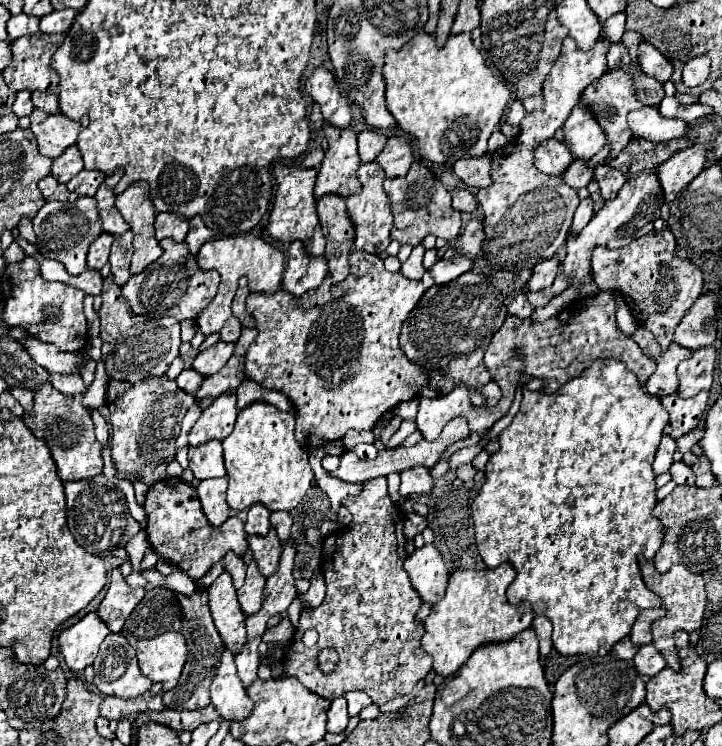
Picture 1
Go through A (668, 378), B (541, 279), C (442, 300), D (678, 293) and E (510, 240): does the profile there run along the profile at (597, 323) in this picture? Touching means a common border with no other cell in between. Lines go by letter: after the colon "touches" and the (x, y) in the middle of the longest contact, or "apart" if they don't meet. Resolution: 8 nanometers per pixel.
A: touches (650, 375)
B: apart
C: touches (488, 345)
D: touches (611, 288)
E: apart

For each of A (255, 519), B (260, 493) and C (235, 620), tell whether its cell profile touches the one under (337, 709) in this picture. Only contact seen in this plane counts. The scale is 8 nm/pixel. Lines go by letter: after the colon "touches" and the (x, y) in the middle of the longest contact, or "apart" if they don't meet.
A: apart
B: apart
C: apart

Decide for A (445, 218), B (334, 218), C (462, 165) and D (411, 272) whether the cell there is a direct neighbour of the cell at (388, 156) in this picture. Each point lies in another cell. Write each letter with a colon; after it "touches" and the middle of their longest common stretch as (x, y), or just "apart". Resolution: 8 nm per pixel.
A: touches (405, 174)
B: apart
C: apart
D: apart

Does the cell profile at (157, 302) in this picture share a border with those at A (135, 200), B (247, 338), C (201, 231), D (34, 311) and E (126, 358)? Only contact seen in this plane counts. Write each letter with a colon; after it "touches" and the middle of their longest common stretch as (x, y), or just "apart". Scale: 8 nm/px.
A: touches (152, 262)
B: apart
C: touches (188, 249)
D: apart
E: touches (141, 314)

